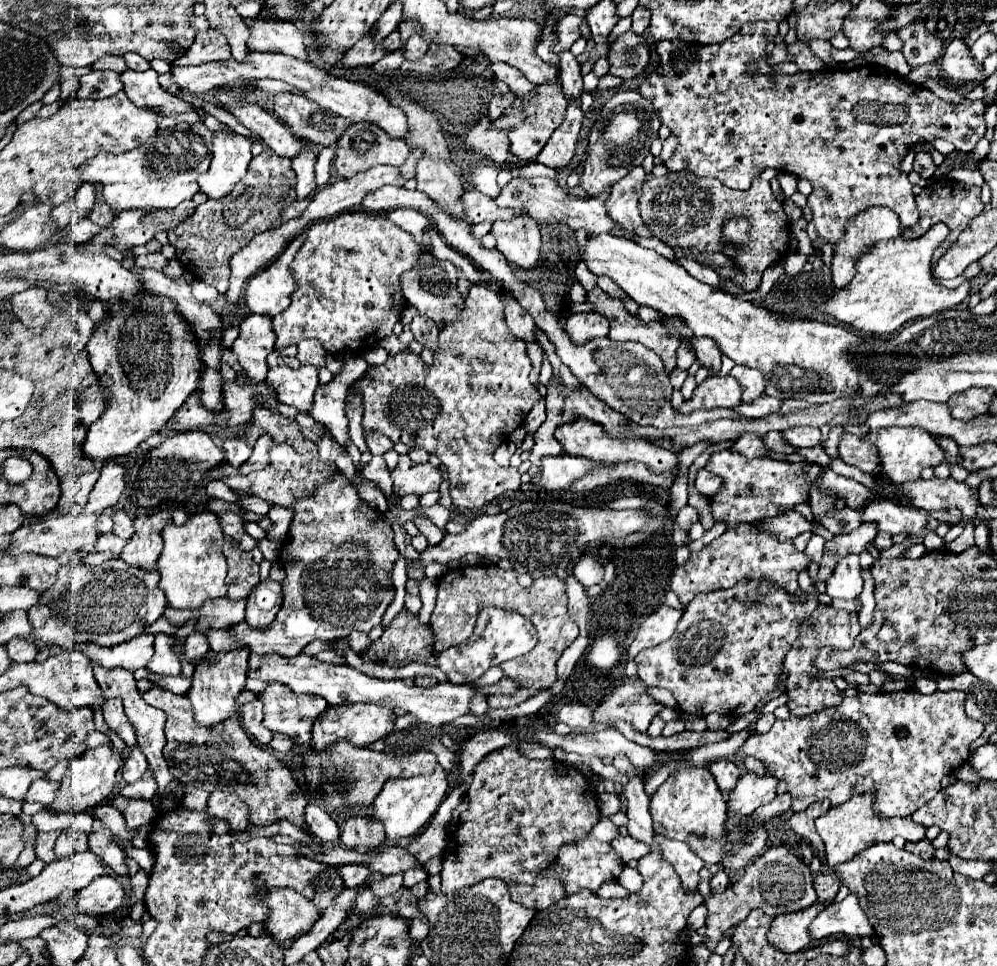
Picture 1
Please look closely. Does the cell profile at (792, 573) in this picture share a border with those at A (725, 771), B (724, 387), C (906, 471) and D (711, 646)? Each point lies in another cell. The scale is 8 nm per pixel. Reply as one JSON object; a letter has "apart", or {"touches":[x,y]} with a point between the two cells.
{"A":"apart","B":"apart","C":"apart","D":{"touches":[752,579]}}

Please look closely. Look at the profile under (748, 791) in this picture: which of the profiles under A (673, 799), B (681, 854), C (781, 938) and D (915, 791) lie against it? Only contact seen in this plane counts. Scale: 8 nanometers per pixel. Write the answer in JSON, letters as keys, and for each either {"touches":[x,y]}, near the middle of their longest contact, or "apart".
{"A":{"touches":[726,804]},"B":"apart","C":"apart","D":{"touches":[772,775]}}

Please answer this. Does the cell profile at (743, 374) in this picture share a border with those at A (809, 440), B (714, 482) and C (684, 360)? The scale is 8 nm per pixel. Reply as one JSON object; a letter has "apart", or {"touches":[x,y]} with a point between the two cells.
{"A":"apart","B":"apart","C":"apart"}

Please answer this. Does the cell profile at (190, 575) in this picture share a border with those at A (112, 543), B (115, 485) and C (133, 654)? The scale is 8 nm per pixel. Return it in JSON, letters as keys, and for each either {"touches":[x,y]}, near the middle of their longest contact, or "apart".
{"A":"apart","B":"apart","C":"apart"}

